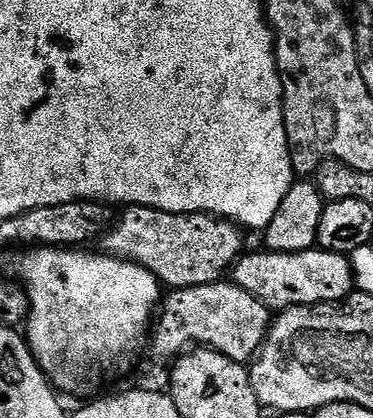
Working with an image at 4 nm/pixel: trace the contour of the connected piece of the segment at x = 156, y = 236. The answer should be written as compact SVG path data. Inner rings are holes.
M132 204L124 207L118 213L117 219L112 223L109 231L102 237L101 245L104 253L118 256L120 260L132 260L134 264L145 266L145 270L152 272L159 279L160 285L168 289L196 288L206 284L217 284L224 279L223 276L232 271L236 260L244 255L243 236L239 225L218 216L208 216L206 212L193 214L169 214L165 210L153 210L145 206Z

